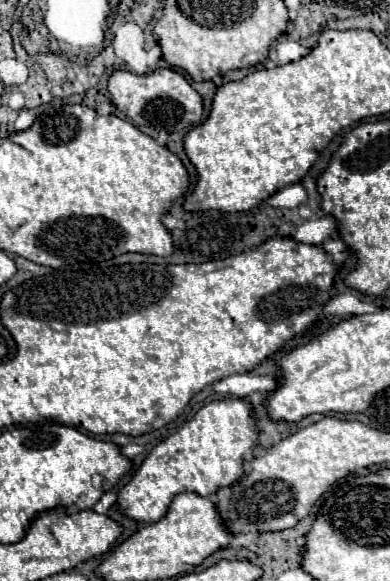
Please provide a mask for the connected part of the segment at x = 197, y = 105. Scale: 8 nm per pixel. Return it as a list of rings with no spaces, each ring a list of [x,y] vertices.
[[[158,68],[144,76],[132,74],[128,70],[116,70],[108,78],[108,92],[112,104],[138,126],[154,126],[166,132],[180,132],[198,124],[204,114],[200,94],[186,82],[182,74],[172,68]]]

